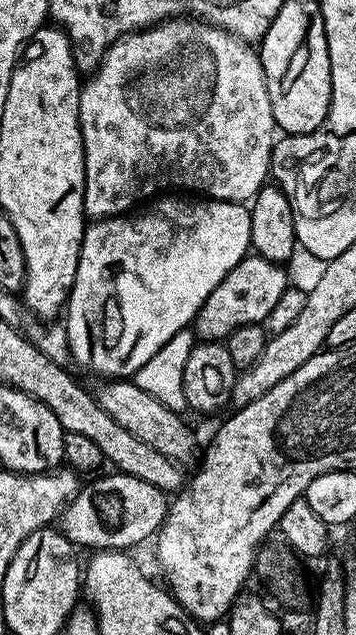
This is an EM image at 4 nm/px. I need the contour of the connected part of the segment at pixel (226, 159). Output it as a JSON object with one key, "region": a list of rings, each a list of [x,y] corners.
{"region":[[[189,17],[165,19],[163,23],[156,23],[153,27],[143,27],[141,31],[132,31],[129,35],[121,36],[106,50],[102,62],[87,79],[90,80],[87,83],[85,80],[80,87],[78,116],[82,130],[86,174],[84,209],[91,220],[133,212],[136,205],[153,200],[163,193],[197,193],[208,199],[249,204],[258,190],[267,186],[270,155],[274,152],[276,142],[272,101],[268,101],[268,85],[262,68],[262,56],[245,39],[237,39],[232,33],[214,27],[210,23],[204,23],[200,19]]]}

